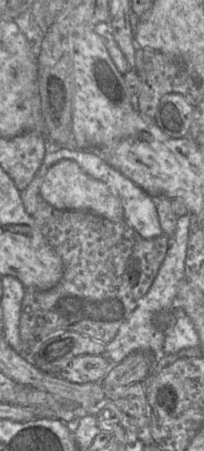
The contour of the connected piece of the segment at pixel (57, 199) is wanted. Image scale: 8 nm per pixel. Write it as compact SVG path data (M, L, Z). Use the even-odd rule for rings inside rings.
M63 159L48 169L40 187L40 195L60 210L90 211L114 222L124 220L124 210L118 195L104 182L84 173L72 160Z

